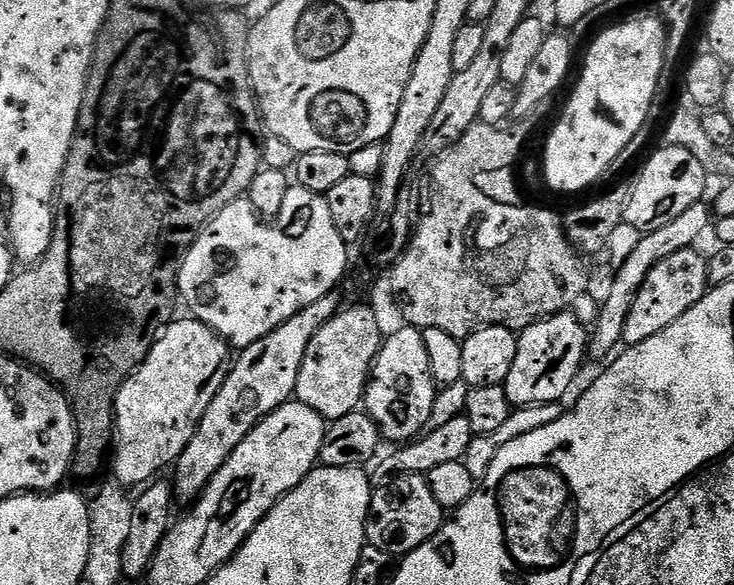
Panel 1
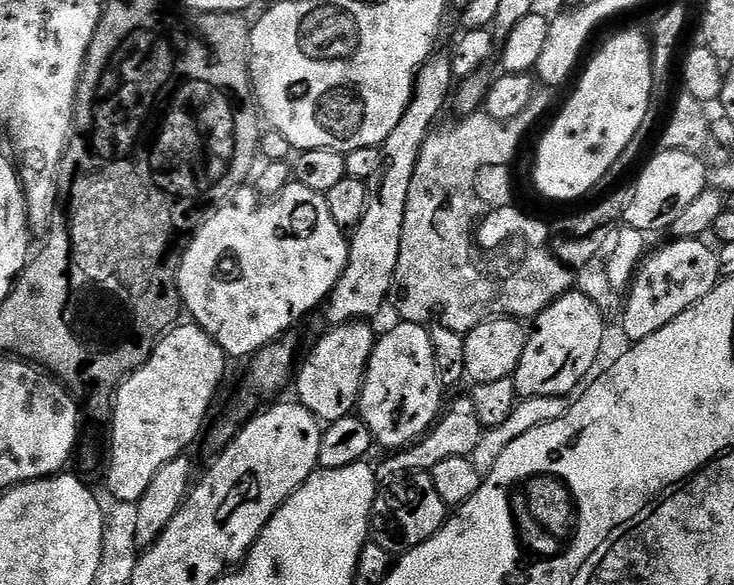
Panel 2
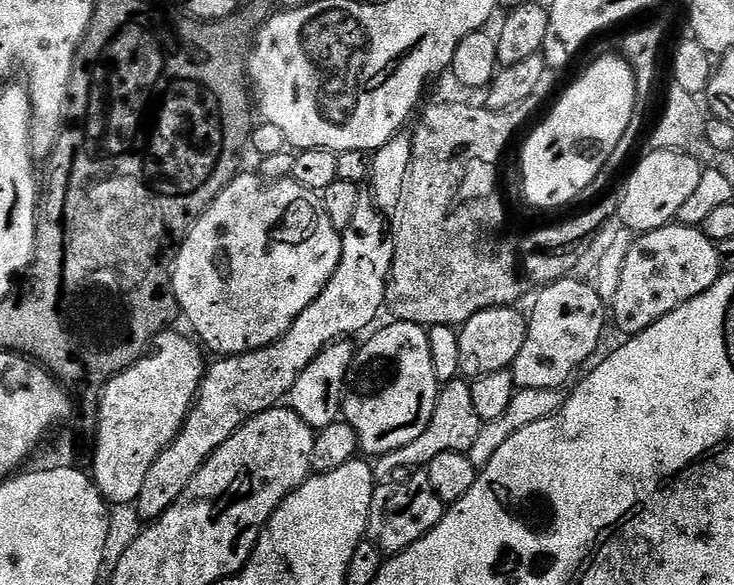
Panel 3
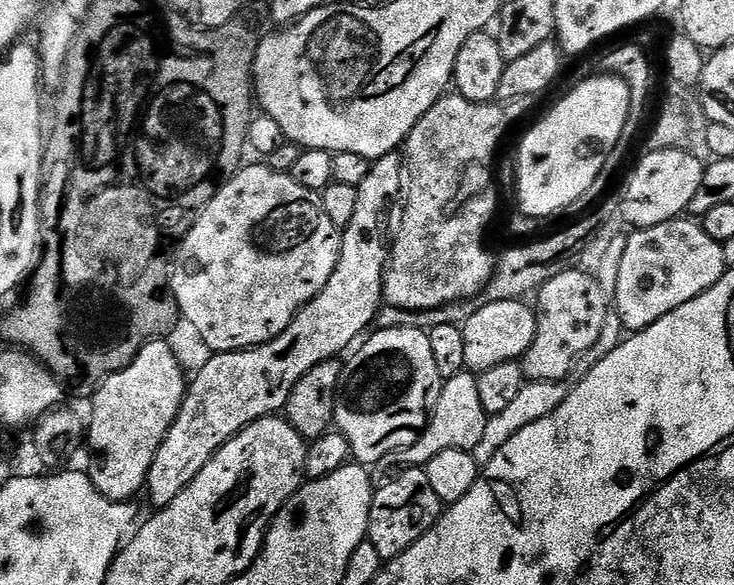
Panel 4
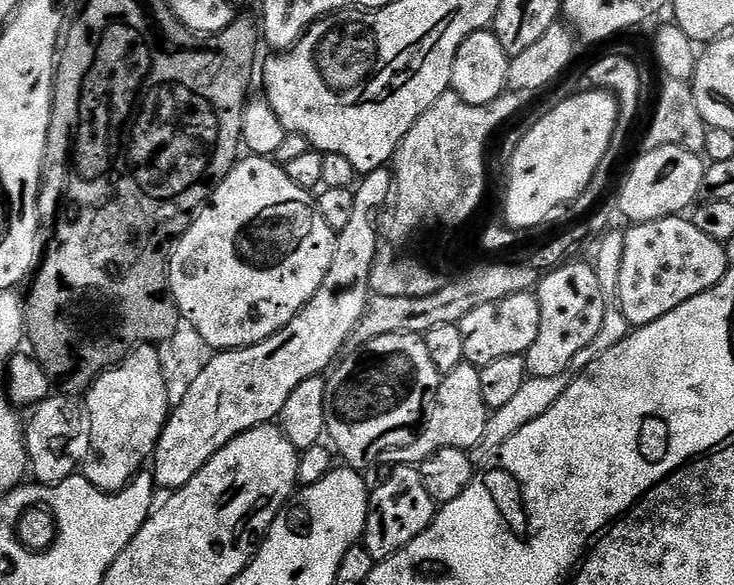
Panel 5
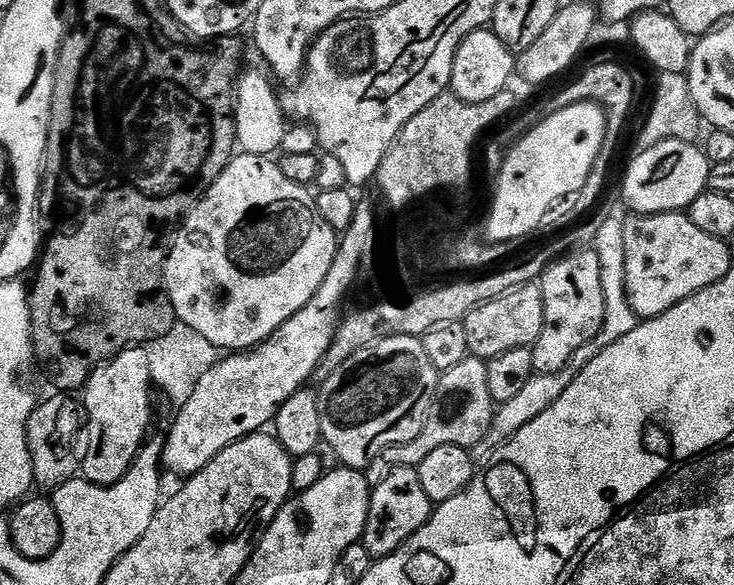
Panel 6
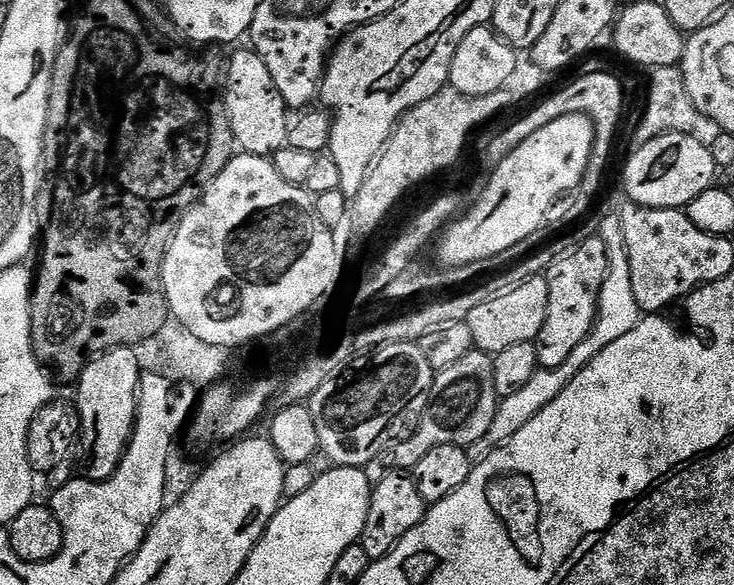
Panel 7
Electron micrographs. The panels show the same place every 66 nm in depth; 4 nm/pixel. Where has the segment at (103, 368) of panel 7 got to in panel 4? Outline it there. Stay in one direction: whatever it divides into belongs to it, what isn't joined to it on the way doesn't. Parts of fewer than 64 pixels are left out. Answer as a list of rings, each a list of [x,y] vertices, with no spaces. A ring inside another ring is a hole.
[[[157,338],[140,347],[140,353],[122,371],[101,380],[95,389],[96,396],[91,397],[93,404],[93,420],[90,422],[86,444],[92,447],[92,461],[86,467],[86,475],[92,484],[106,498],[128,502],[136,491],[143,489],[148,482],[148,471],[154,462],[154,454],[158,454],[158,446],[166,438],[174,418],[184,401],[186,391],[186,373],[174,358],[174,350],[170,350],[167,339]]]

